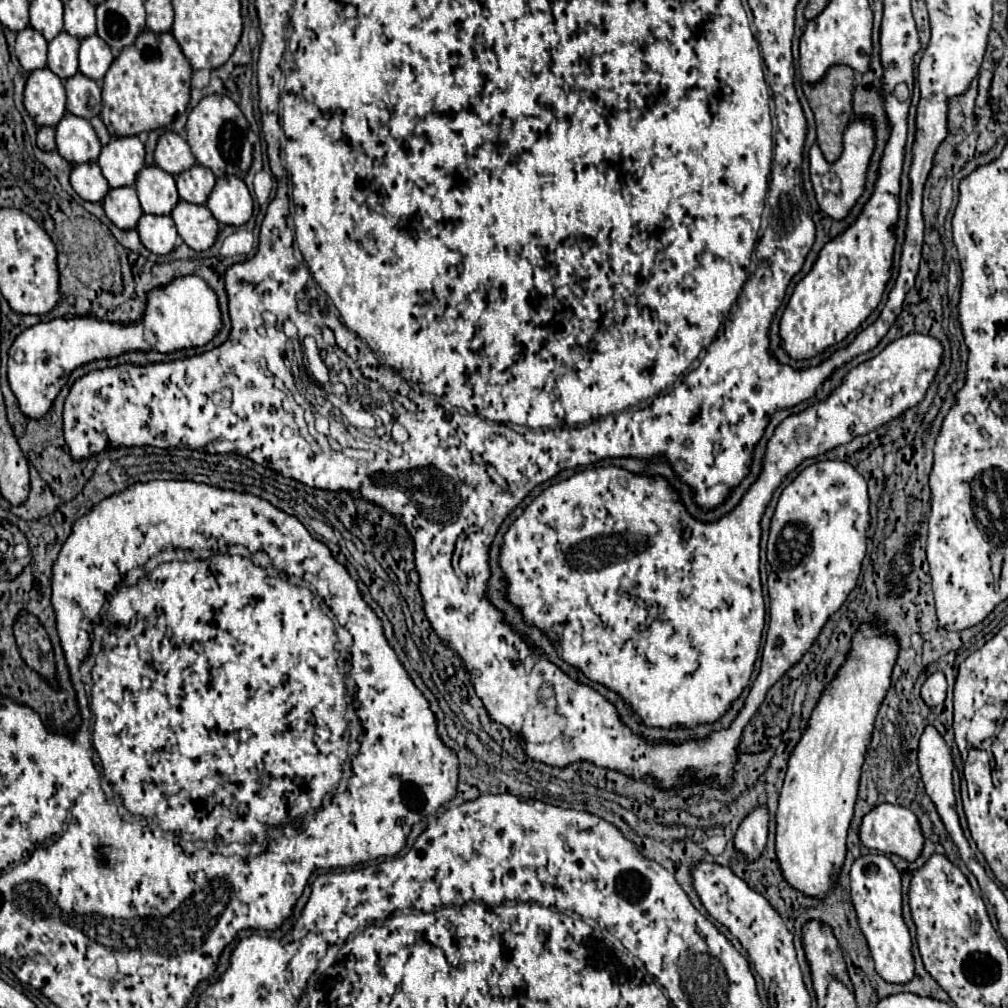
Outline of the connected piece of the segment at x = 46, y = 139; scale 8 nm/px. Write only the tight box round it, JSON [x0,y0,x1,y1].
[37,127,55,151]

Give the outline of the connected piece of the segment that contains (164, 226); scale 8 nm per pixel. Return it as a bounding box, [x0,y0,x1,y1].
[137,213,179,255]

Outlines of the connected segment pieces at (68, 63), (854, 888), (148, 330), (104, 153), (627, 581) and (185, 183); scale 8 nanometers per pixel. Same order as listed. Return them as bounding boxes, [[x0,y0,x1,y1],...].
[[47,31,79,81],[851,853,913,983],[9,275,221,419],[97,135,145,187],[501,333,943,727],[175,165,217,205]]

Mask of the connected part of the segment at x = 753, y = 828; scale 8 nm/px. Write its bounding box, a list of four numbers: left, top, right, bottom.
[735,805,769,859]

